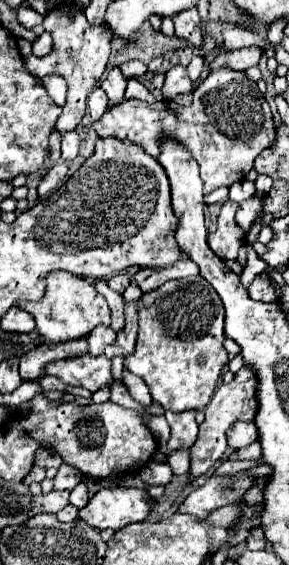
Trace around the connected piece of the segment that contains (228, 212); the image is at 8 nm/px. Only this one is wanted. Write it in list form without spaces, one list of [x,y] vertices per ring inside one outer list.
[[[227,200],[221,206],[221,214],[219,214],[219,226],[213,234],[209,234],[207,242],[211,246],[211,250],[221,258],[221,260],[235,260],[239,248],[243,246],[243,238],[245,234],[241,234],[241,228],[235,222],[235,212],[239,210],[237,202]]]

